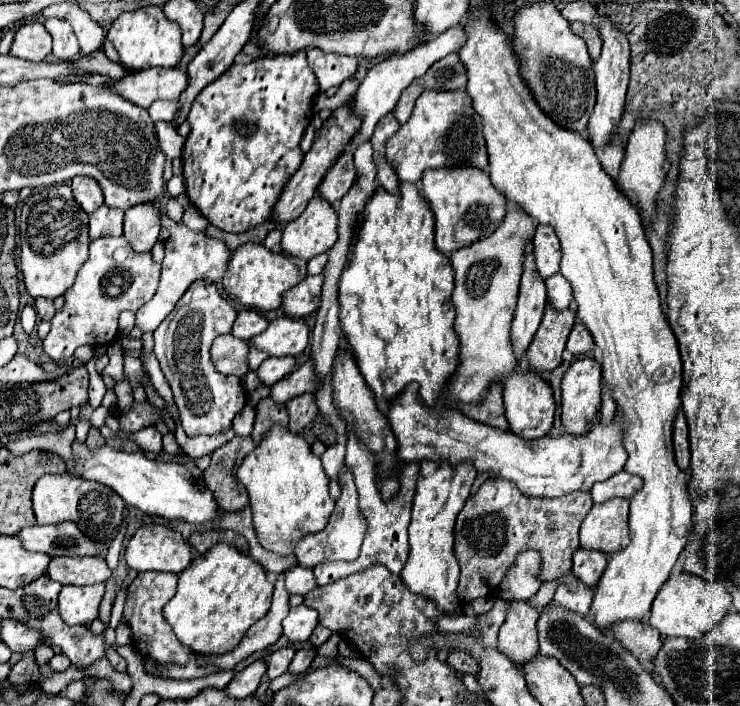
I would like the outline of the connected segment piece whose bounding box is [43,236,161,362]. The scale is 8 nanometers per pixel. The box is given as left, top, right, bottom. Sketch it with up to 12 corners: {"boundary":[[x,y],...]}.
{"boundary":[[97,238],[45,354],[105,346],[123,310],[137,312],[161,266],[127,240]]}

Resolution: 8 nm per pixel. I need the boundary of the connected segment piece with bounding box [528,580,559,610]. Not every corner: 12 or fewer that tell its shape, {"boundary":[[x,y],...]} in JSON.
{"boundary":[[543,582],[539,591],[528,600],[541,610],[553,600],[559,583]]}

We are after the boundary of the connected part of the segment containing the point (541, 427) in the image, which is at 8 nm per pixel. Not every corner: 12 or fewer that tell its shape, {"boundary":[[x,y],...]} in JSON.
{"boundary":[[535,372],[503,382],[505,416],[523,440],[549,434],[551,386]]}

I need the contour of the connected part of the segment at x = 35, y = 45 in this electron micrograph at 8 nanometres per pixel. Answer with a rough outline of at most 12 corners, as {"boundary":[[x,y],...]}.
{"boundary":[[25,22],[9,54],[43,60],[52,37],[41,22]]}

